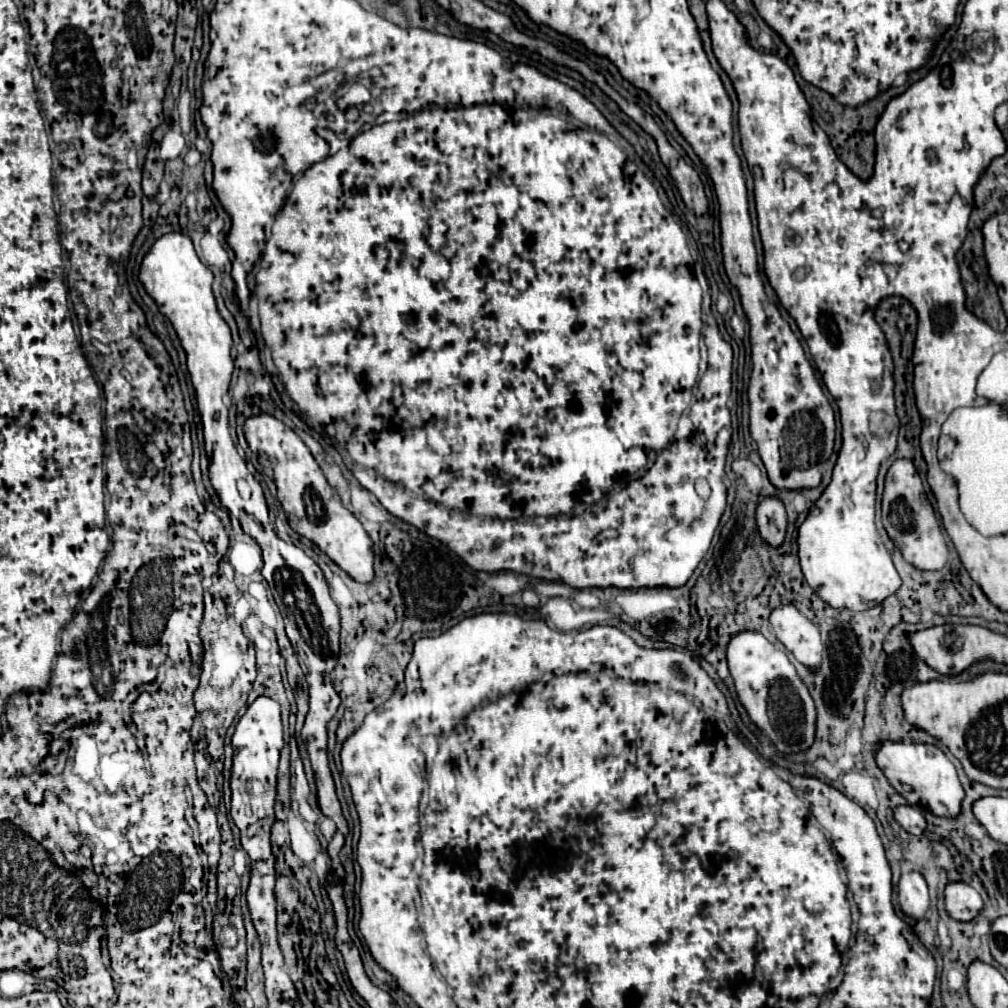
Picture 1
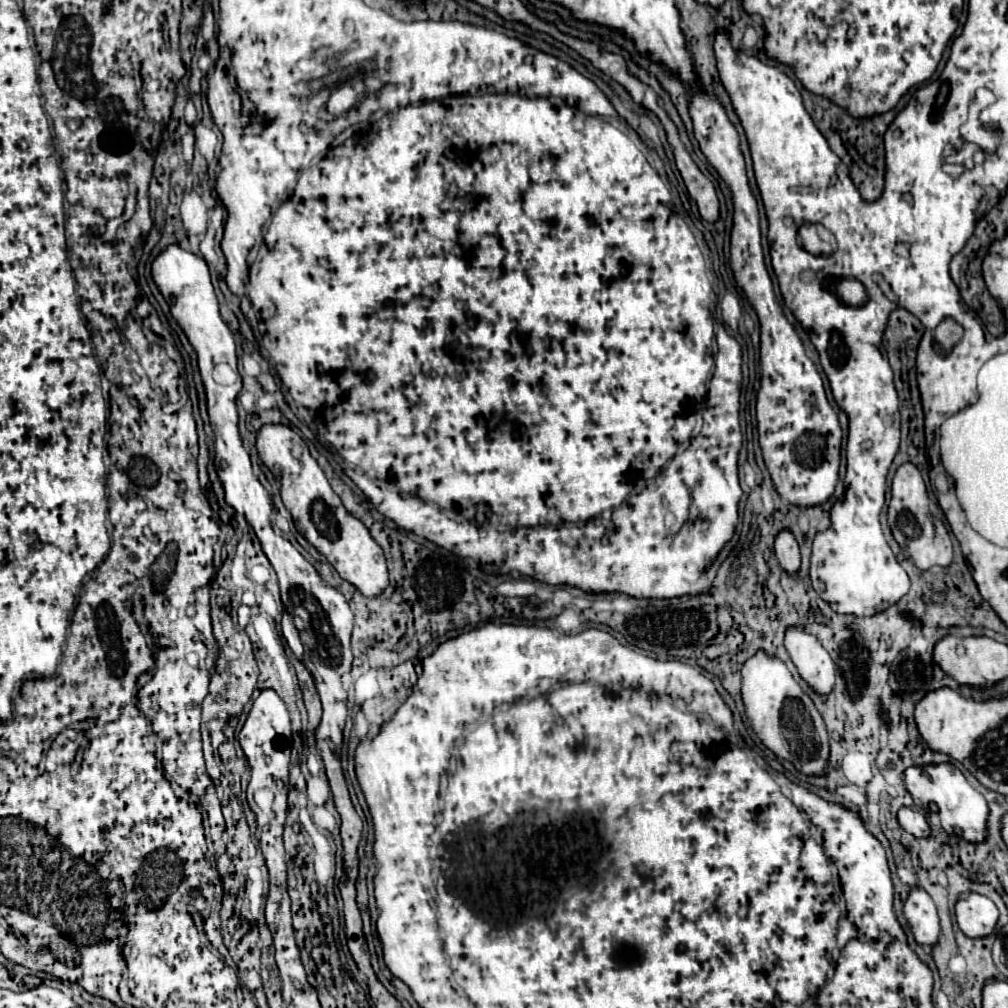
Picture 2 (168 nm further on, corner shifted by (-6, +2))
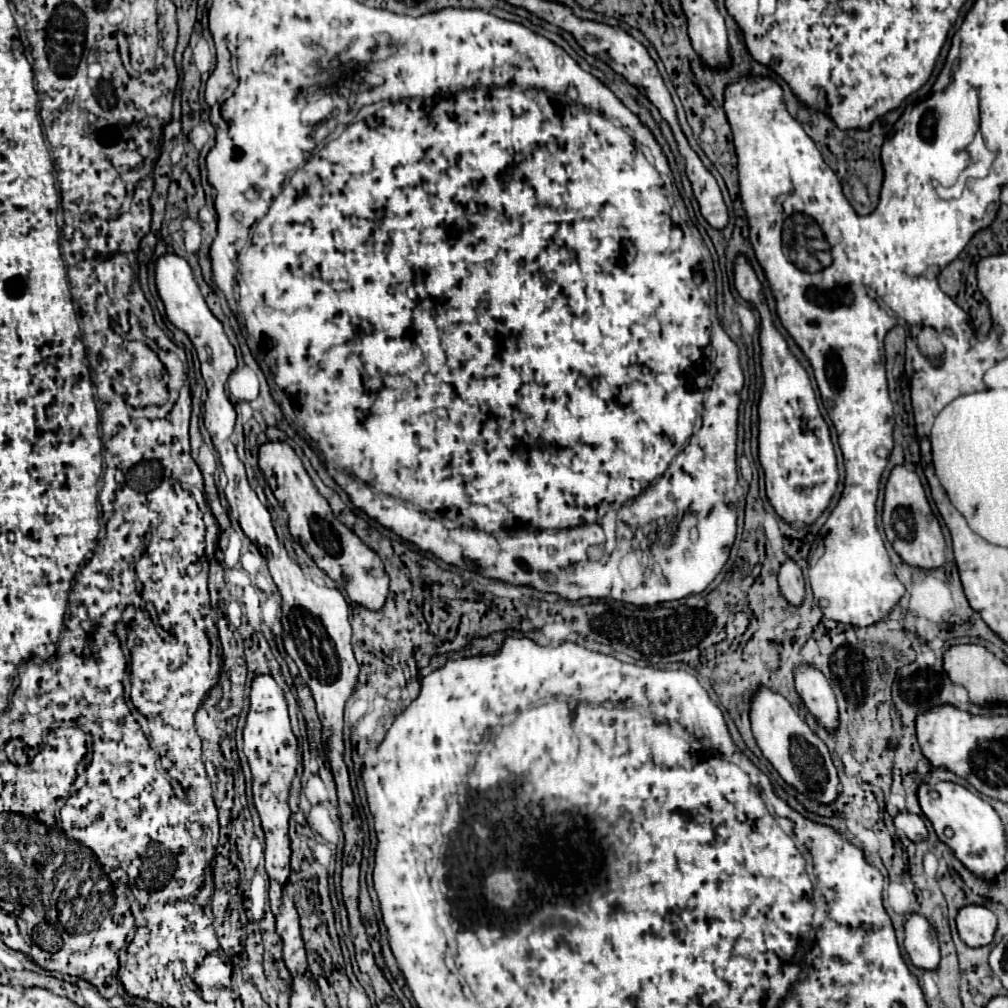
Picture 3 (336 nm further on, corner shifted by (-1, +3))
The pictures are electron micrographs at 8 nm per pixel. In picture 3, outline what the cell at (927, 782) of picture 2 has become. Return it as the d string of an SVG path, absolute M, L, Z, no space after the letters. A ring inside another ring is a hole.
M940 781L936 785L922 783L918 787L918 801L924 815L934 825L934 831L940 837L940 841L944 841L972 873L986 879L994 879L1006 867L1004 827L996 811L986 801L952 781ZM944 827L952 827L954 835L946 837Z

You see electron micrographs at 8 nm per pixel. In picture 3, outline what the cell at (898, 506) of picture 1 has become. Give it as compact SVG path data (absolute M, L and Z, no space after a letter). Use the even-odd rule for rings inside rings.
M904 465L894 467L888 477L888 483L886 483L884 531L886 531L886 539L892 543L894 551L902 557L904 563L908 563L912 567L920 567L920 569L942 567L946 543L944 543L940 523L932 515L930 503L926 499L926 493L922 489L918 475Z

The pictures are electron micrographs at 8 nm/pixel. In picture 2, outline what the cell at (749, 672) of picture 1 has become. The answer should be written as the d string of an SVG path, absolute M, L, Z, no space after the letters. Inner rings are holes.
M757 652L753 658L749 658L743 666L743 702L745 712L753 724L753 730L757 738L779 758L791 762L799 772L807 776L823 776L827 772L827 760L829 760L829 736L823 726L821 714L815 710L811 698L799 688L799 684L793 680L791 672L783 662L779 662L775 656L769 656L765 652Z

